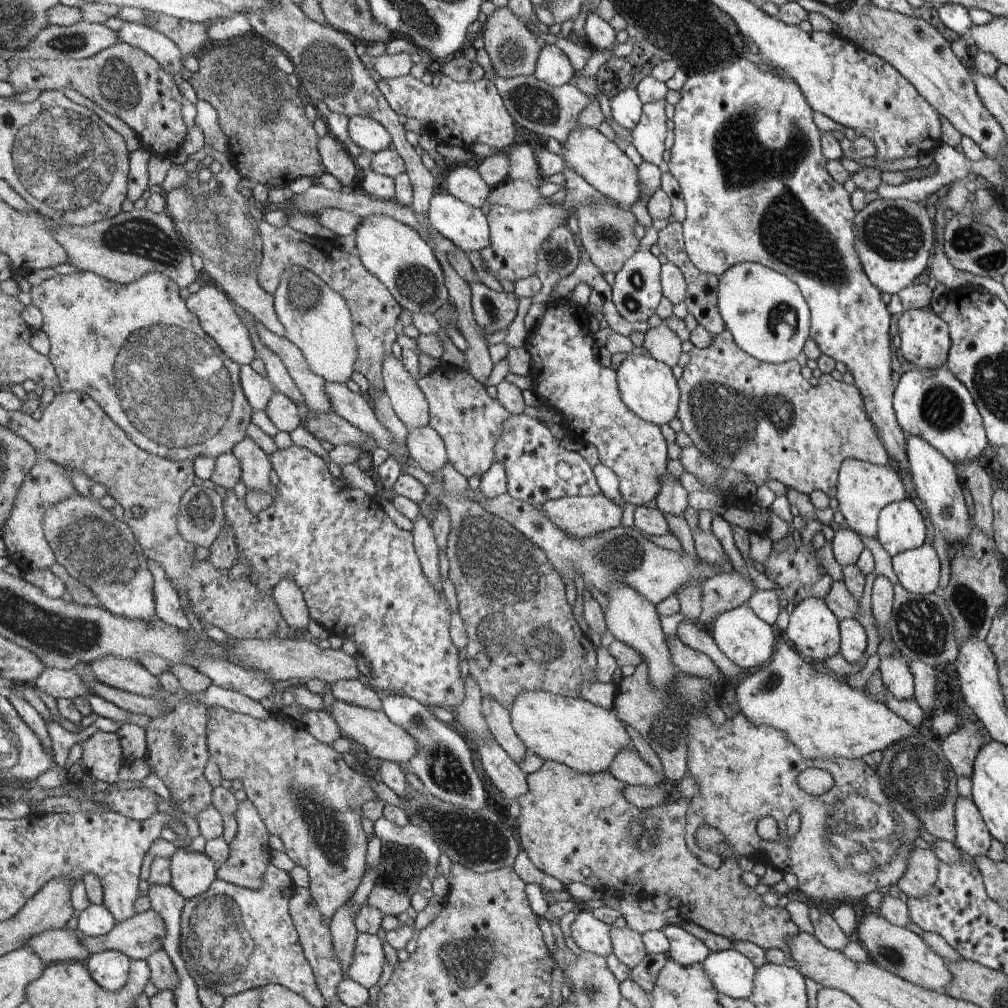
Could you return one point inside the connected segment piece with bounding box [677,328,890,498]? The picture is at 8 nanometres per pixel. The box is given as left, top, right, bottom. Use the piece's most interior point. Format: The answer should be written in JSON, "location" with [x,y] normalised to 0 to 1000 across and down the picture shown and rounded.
{"location":[759,417]}

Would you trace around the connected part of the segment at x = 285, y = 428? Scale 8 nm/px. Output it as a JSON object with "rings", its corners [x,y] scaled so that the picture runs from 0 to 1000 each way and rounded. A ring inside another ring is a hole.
{"rings":[[[272,390],[262,406],[267,418],[277,429],[292,431],[292,427],[299,423],[296,405],[291,397],[280,390]]]}

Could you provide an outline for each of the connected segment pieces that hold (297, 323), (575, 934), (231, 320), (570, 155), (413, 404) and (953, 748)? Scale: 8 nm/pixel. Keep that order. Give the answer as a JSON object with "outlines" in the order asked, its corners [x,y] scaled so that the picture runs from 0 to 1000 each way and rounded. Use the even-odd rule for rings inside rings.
{"outlines":[[[[288,263],[279,272],[278,282],[271,292],[271,305],[276,317],[283,325],[283,333],[303,352],[312,371],[325,380],[343,380],[349,373],[354,357],[353,340],[350,334],[350,317],[344,300],[322,281],[314,272],[296,263]]],[[[573,900],[571,913],[566,917],[565,927],[567,929],[565,937],[575,943],[583,943],[596,949],[602,949],[608,945],[607,921],[604,917],[595,914],[588,907],[587,903],[579,900]]],[[[201,284],[193,292],[189,292],[185,298],[188,310],[192,311],[198,317],[200,325],[204,331],[214,337],[214,340],[223,348],[233,360],[238,363],[248,361],[252,357],[252,342],[250,332],[247,330],[247,324],[243,322],[235,305],[226,295],[223,289],[216,284]]],[[[580,125],[566,128],[564,136],[558,145],[557,155],[563,164],[581,181],[589,185],[593,190],[613,204],[625,206],[635,196],[633,168],[631,163],[619,152],[615,145],[593,128]]],[[[391,352],[382,355],[380,361],[380,377],[380,385],[387,394],[389,405],[391,405],[393,411],[404,423],[406,428],[426,421],[427,410],[425,393],[418,386],[414,377],[403,367],[399,356],[395,356],[391,354]]],[[[958,714],[948,726],[944,726],[932,737],[936,749],[949,770],[962,771],[968,749],[978,736],[971,727],[971,720],[966,715]]]]}

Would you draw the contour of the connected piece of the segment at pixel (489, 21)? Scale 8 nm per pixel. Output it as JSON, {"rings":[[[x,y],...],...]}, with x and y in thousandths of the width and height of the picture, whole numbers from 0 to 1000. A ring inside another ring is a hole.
{"rings":[[[503,6],[491,8],[488,15],[483,16],[477,35],[480,39],[481,50],[487,58],[487,63],[492,72],[500,77],[510,77],[514,74],[528,75],[530,65],[535,60],[534,42],[532,36],[524,32],[524,28],[516,22],[516,17],[506,12]]]}

